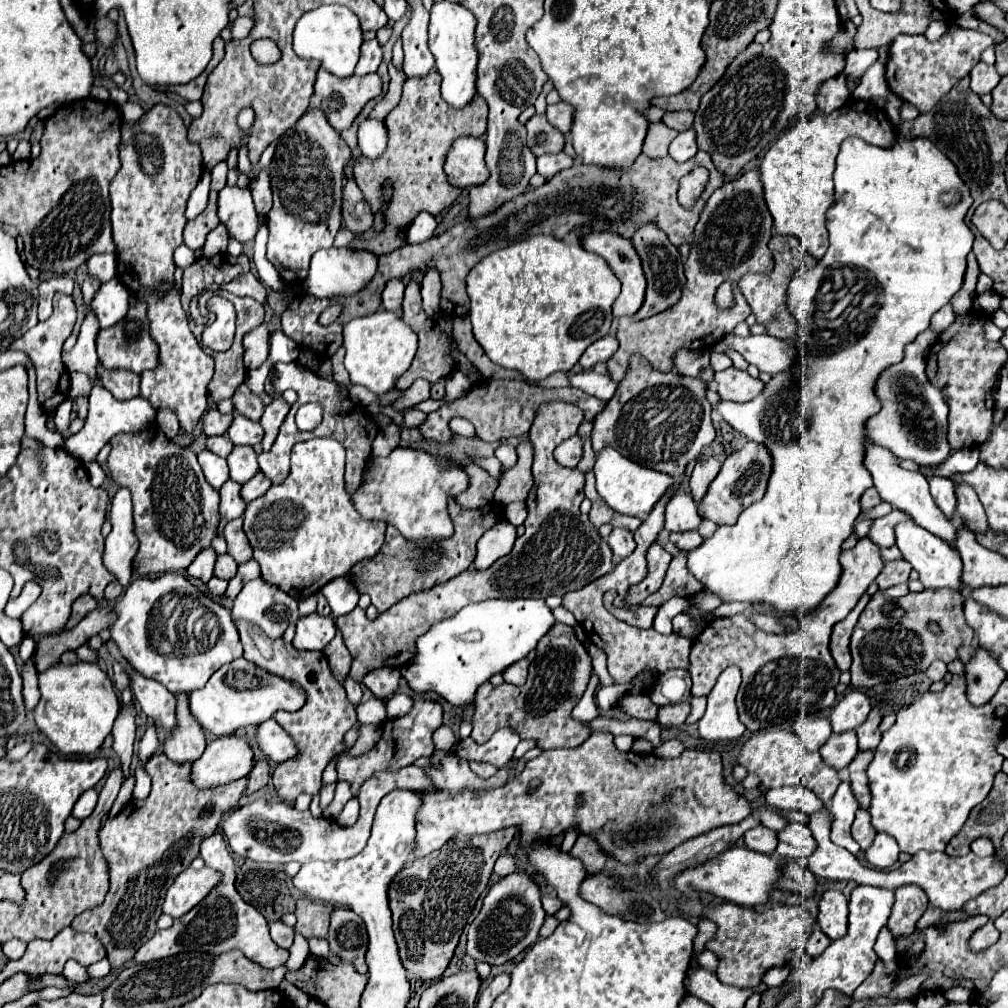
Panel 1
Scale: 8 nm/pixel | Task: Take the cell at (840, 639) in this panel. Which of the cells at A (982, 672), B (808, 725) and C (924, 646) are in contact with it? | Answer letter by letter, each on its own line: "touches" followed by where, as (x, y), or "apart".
A: apart
B: apart
C: touches (852, 633)

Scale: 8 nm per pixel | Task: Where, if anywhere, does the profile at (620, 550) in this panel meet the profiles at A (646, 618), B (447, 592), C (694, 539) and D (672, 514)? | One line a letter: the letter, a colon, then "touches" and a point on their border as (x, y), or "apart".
A: apart
B: touches (610, 550)
C: apart
D: apart

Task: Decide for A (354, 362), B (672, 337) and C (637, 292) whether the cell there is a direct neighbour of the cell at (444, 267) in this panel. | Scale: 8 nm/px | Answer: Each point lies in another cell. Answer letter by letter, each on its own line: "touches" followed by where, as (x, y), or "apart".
A: touches (354, 318)
B: touches (696, 224)
C: touches (609, 232)

